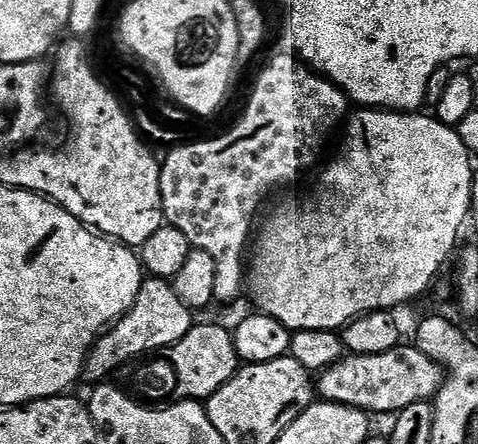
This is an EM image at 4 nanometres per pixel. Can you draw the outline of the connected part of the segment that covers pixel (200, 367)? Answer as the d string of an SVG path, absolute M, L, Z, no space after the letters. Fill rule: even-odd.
M194 324L189 333L174 344L167 355L177 374L177 389L174 396L178 400L194 399L205 401L236 374L241 360L236 353L235 341L232 332L219 325Z

